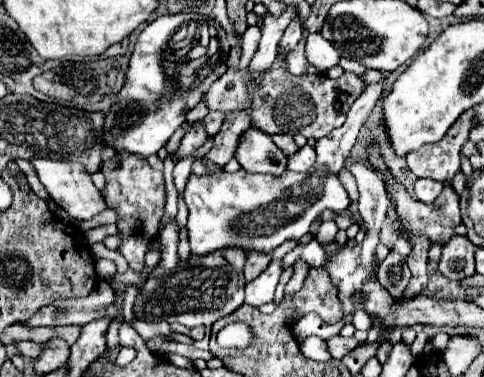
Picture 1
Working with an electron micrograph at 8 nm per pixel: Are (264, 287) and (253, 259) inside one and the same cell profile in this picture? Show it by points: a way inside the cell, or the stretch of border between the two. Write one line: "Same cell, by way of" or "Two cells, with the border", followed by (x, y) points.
Two cells, with the border (245, 283), (253, 281), (260, 273), (263, 273), (273, 258)

